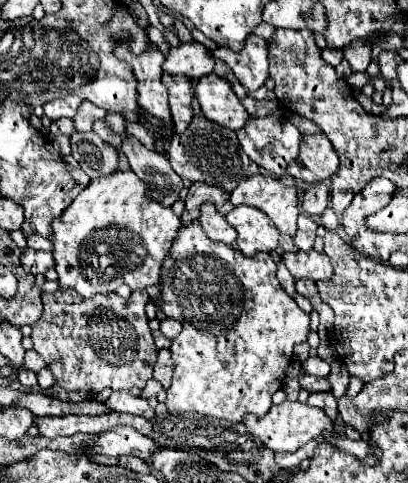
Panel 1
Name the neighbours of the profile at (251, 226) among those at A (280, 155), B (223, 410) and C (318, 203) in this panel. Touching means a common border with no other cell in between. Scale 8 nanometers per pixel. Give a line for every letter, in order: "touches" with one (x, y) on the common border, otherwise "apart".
A: apart
B: touches (251, 256)
C: apart

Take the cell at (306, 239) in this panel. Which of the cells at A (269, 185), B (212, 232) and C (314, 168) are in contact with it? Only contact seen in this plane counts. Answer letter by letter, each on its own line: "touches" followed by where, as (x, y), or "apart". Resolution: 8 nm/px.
A: touches (296, 224)
B: apart
C: apart

